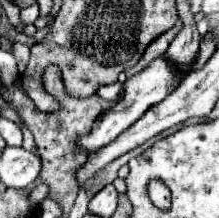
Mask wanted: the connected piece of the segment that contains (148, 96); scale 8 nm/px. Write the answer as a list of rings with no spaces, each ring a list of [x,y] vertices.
[[[165,54],[155,58],[145,70],[141,70],[139,74],[127,78],[125,82],[125,98],[123,102],[115,102],[113,108],[105,110],[95,122],[93,122],[93,128],[89,134],[81,136],[77,140],[79,146],[83,146],[87,152],[91,150],[97,150],[109,142],[113,142],[125,128],[129,128],[149,106],[161,102],[169,92],[173,92],[173,88],[169,88],[169,84],[173,84],[173,72],[169,72],[169,64],[165,64]]]

